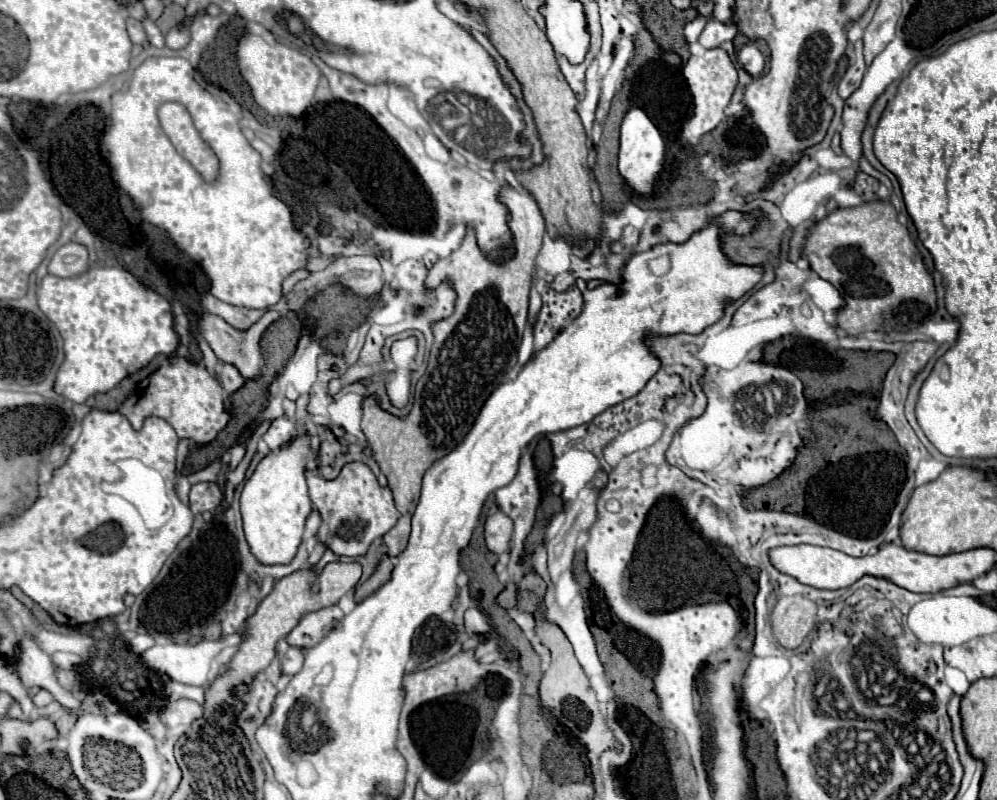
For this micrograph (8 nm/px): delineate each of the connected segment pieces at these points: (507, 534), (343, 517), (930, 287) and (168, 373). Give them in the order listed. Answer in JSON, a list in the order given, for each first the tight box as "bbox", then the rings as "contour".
[{"bbox":[485,512,513,554],"contour":[[[495,512],[485,520],[485,542],[495,554],[503,554],[509,548],[513,536],[513,522],[503,512]]]},{"bbox":[307,462,399,556],"contour":[[[363,462],[347,464],[335,480],[325,480],[317,470],[309,470],[307,482],[313,508],[321,514],[319,540],[323,540],[337,556],[363,556],[369,544],[377,536],[389,532],[399,518],[391,490],[387,486],[381,488]]]},{"bbox":[803,200,937,336],"contour":[[[885,200],[865,202],[853,208],[837,208],[823,220],[809,228],[803,254],[809,260],[809,268],[823,280],[831,282],[843,296],[845,304],[837,312],[837,328],[847,336],[863,336],[865,332],[909,332],[923,320],[931,318],[937,310],[937,292],[933,278],[923,266],[921,254],[915,248],[907,228],[897,222],[895,208]]]},{"bbox":[119,358,231,444],"contour":[[[171,358],[167,366],[161,366],[157,372],[153,372],[137,386],[137,392],[121,404],[119,412],[127,416],[135,430],[139,430],[143,420],[149,416],[163,418],[175,428],[179,438],[191,438],[197,444],[213,442],[231,420],[223,408],[221,384],[201,364],[193,364],[187,358]]]}]

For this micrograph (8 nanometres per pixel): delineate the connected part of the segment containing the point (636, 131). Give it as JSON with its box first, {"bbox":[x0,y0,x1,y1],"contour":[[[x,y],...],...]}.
{"bbox":[619,106,665,194],"contour":[[[634,106],[625,114],[621,122],[621,146],[619,146],[619,172],[627,180],[627,184],[639,192],[649,194],[653,190],[653,182],[663,168],[665,142],[657,130],[657,126],[641,108]]]}

